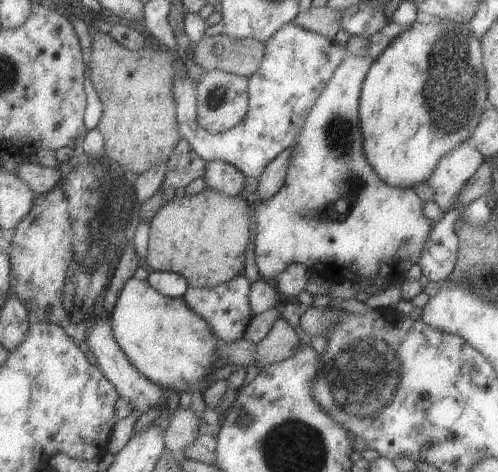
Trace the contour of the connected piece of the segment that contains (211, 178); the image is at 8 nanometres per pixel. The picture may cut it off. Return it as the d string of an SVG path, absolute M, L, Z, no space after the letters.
M211 160L205 162L202 179L207 189L213 189L227 196L241 196L245 176L228 162Z

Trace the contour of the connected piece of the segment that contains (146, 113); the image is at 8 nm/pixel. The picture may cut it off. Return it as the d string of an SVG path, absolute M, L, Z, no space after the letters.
M96 27L90 33L90 37L90 79L102 104L102 115L96 128L101 132L106 157L115 160L123 171L131 170L137 175L151 166L166 164L175 144L181 138L175 122L175 100L171 92L174 53L167 48L157 51L146 47L130 51L124 46L119 46L111 35L97 32Z

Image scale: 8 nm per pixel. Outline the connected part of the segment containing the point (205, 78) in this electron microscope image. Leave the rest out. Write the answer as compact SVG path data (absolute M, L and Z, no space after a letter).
M207 70L196 84L196 122L207 132L217 134L233 128L247 114L248 77L223 70Z

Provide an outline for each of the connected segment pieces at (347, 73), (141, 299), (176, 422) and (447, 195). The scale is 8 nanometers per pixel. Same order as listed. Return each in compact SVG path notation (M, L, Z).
M348 55L333 72L325 84L319 98L303 118L303 126L291 146L291 158L287 164L287 174L283 186L267 200L258 200L255 196L247 197L253 205L255 234L254 261L258 274L265 280L275 280L290 264L305 266L311 274L335 272L341 280L371 285L375 276L388 284L400 285L405 279L405 272L417 263L423 244L433 226L422 214L424 202L412 188L389 186L383 182L363 156L361 133L357 118L358 96L363 79L374 60L369 56Z
M152 271L146 280L128 278L110 314L111 330L123 354L147 380L188 394L209 388L205 378L219 365L219 338L184 302L186 280L175 272Z
M175 408L165 426L164 446L173 454L181 453L198 432L199 418L189 408Z
M467 139L438 161L435 169L426 179L426 183L433 191L433 201L441 211L445 212L452 208L454 199L463 184L475 173L482 162L482 155Z

